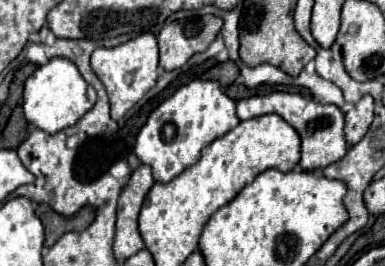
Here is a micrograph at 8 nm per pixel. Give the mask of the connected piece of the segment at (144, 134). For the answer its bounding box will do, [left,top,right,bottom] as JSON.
[134,79,240,183]

